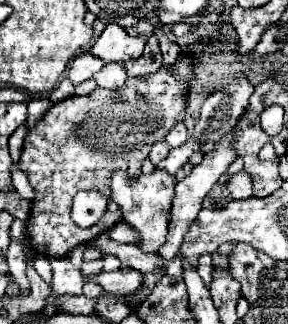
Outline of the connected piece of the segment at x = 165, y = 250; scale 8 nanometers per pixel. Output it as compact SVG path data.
M234 129L230 133L226 133L224 137L218 139L216 147L204 155L204 159L192 169L192 173L188 177L184 177L180 183L176 183L176 195L172 199L172 209L170 209L170 225L168 225L168 233L166 233L166 243L162 245L162 249L158 251L158 255L164 259L164 261L172 261L176 257L176 253L180 251L180 245L182 245L182 239L188 231L188 227L196 221L196 215L198 211L202 209L202 201L204 197L208 195L208 191L218 183L218 179L226 173L226 169L232 165L232 161L238 157L236 149L234 149Z

